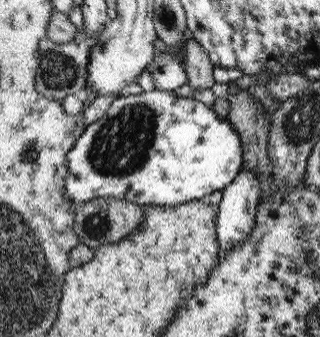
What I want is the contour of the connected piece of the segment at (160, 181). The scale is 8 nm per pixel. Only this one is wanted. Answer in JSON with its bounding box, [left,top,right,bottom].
[65,88,242,206]

